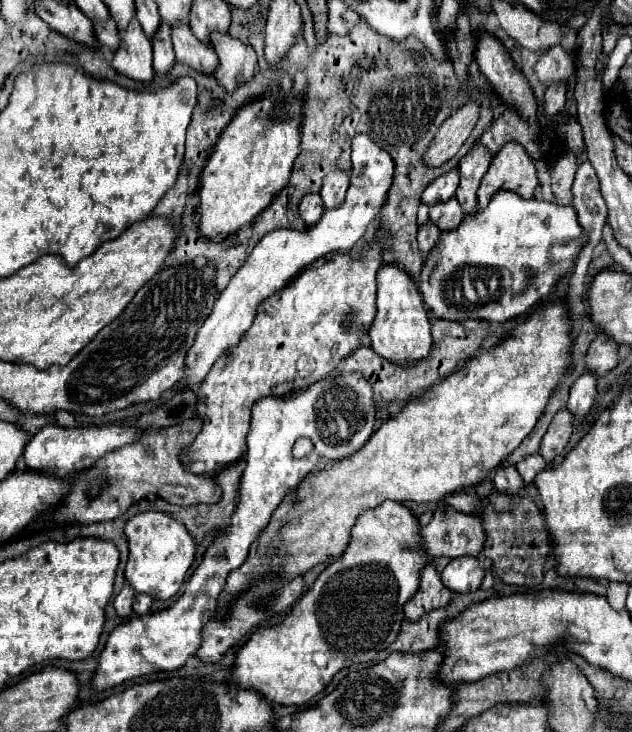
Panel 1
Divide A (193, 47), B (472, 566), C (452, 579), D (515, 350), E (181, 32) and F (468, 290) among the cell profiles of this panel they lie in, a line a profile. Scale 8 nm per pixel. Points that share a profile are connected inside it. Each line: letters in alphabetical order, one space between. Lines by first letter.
A E
B C
D
F

